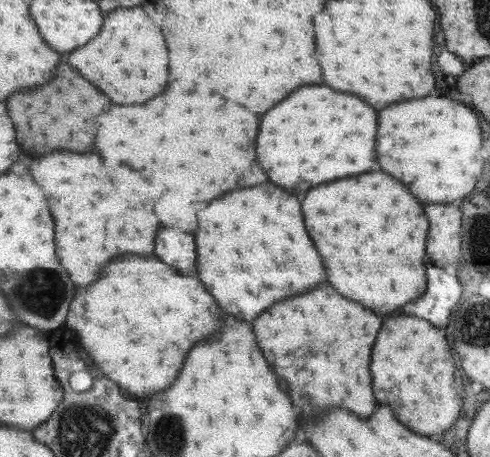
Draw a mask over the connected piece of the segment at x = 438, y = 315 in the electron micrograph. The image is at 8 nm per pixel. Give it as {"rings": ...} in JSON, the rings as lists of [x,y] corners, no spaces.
{"rings":[[[427,266],[425,274],[427,274],[425,294],[419,300],[409,302],[407,306],[401,306],[401,312],[407,316],[419,316],[427,320],[431,326],[443,328],[451,314],[451,308],[457,304],[461,296],[461,284],[453,276],[449,276],[447,270],[443,272],[433,266]]]}

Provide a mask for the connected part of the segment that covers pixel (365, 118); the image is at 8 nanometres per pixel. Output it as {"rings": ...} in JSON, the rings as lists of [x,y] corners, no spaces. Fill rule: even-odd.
{"rings":[[[301,86],[293,90],[289,98],[273,106],[273,110],[263,114],[259,122],[259,132],[255,138],[257,162],[275,186],[283,188],[289,194],[299,196],[317,184],[373,170],[373,166],[377,164],[375,152],[373,152],[375,126],[377,126],[375,110],[363,104],[359,98],[333,92],[325,86]]]}

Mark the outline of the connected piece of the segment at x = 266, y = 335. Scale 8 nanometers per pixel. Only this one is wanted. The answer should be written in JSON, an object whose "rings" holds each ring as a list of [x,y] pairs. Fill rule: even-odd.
{"rings":[[[321,284],[265,310],[253,320],[253,334],[263,358],[287,382],[293,406],[299,410],[307,408],[309,414],[323,414],[329,408],[341,406],[359,418],[367,418],[377,408],[371,394],[369,352],[379,326],[381,320],[373,312]],[[299,396],[307,396],[309,406]]]}

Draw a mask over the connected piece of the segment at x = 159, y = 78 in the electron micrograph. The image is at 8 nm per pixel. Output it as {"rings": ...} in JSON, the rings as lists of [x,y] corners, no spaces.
{"rings":[[[139,7],[118,8],[109,12],[103,18],[103,26],[99,34],[85,46],[73,50],[67,62],[81,74],[82,78],[85,78],[89,84],[93,84],[97,90],[101,90],[115,104],[147,102],[149,98],[161,94],[167,84],[167,50],[165,50],[163,36],[153,26],[153,20]]]}

